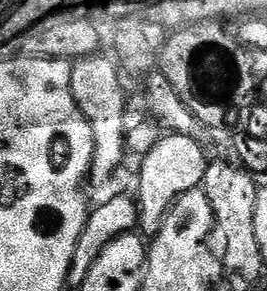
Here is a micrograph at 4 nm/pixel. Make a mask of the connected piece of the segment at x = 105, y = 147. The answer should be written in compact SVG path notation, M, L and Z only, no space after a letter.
M95 53L84 59L77 60L72 66L72 97L78 102L78 107L86 114L86 120L92 125L94 137L94 159L90 162L90 175L93 178L106 179L122 163L122 158L127 158L126 132L128 130L128 116L126 113L127 95L120 89L117 71L119 65L111 56Z

